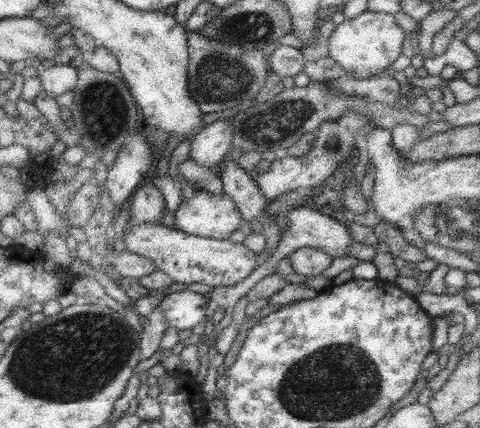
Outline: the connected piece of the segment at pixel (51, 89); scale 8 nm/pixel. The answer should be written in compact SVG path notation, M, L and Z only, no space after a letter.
M55 64L50 69L40 67L36 77L42 82L42 90L56 100L64 93L72 92L75 89L78 70L68 64Z

